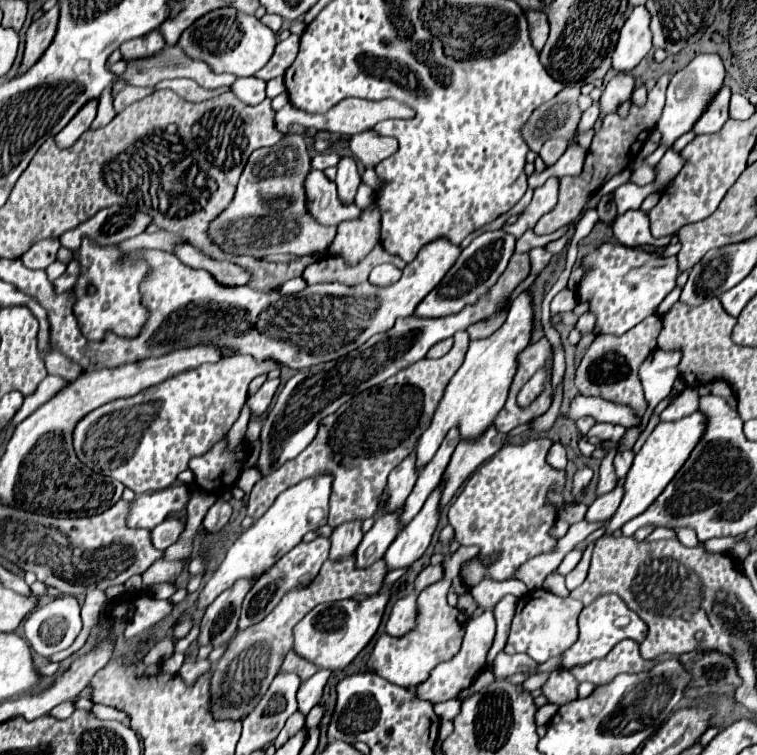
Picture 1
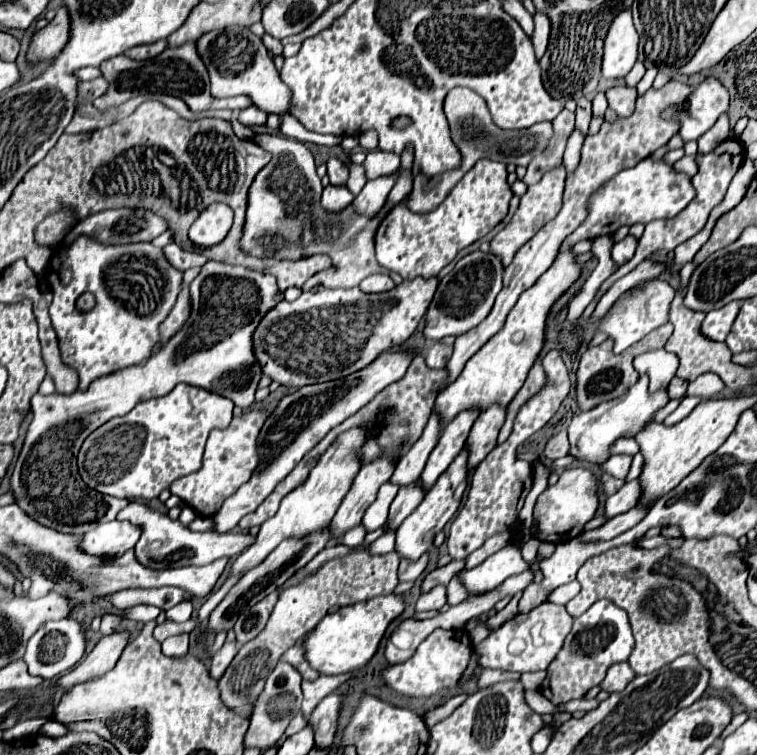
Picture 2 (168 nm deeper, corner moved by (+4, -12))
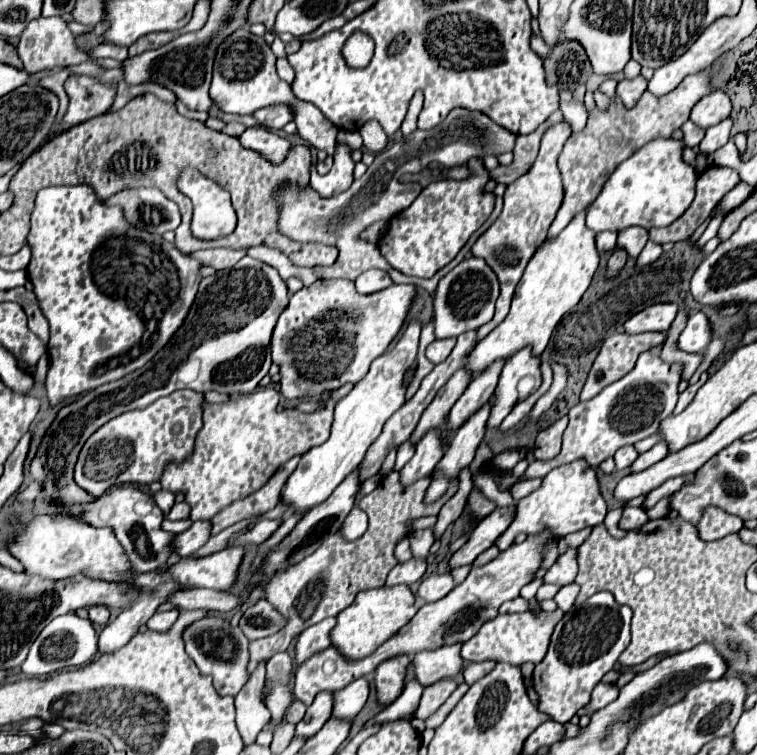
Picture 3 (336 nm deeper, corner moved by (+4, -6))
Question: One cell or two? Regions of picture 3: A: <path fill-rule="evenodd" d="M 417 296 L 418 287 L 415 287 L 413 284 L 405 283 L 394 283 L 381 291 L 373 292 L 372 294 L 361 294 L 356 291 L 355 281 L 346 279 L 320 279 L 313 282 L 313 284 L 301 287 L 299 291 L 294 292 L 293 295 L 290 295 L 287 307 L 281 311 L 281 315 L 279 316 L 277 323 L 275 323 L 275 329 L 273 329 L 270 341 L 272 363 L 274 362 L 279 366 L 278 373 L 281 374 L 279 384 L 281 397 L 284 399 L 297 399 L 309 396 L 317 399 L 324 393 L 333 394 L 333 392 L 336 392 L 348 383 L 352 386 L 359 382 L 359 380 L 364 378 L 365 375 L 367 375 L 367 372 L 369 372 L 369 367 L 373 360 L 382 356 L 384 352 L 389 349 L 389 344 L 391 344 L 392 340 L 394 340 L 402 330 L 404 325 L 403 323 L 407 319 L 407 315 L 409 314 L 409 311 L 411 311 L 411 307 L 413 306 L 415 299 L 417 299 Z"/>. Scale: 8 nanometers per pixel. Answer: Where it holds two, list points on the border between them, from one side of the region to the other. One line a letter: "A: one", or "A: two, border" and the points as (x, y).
A: one

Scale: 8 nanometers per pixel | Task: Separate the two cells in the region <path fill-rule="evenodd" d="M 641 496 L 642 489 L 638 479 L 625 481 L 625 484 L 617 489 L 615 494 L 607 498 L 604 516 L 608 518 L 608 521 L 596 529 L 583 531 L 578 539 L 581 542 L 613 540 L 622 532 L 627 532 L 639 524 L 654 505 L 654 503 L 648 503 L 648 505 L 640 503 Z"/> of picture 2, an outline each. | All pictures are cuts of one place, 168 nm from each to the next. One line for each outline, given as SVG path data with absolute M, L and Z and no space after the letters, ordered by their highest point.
M638 479L625 481L625 484L617 489L615 494L608 496L604 506L604 516L611 519L618 514L624 514L640 503L641 496L642 489Z
M637 503L634 508L627 510L624 514L618 514L608 521L601 527L593 529L591 531L582 532L579 534L578 539L581 542L594 541L594 540L613 540L613 538L627 532L627 530L633 528L633 526L639 524L645 515L651 511L654 503Z

